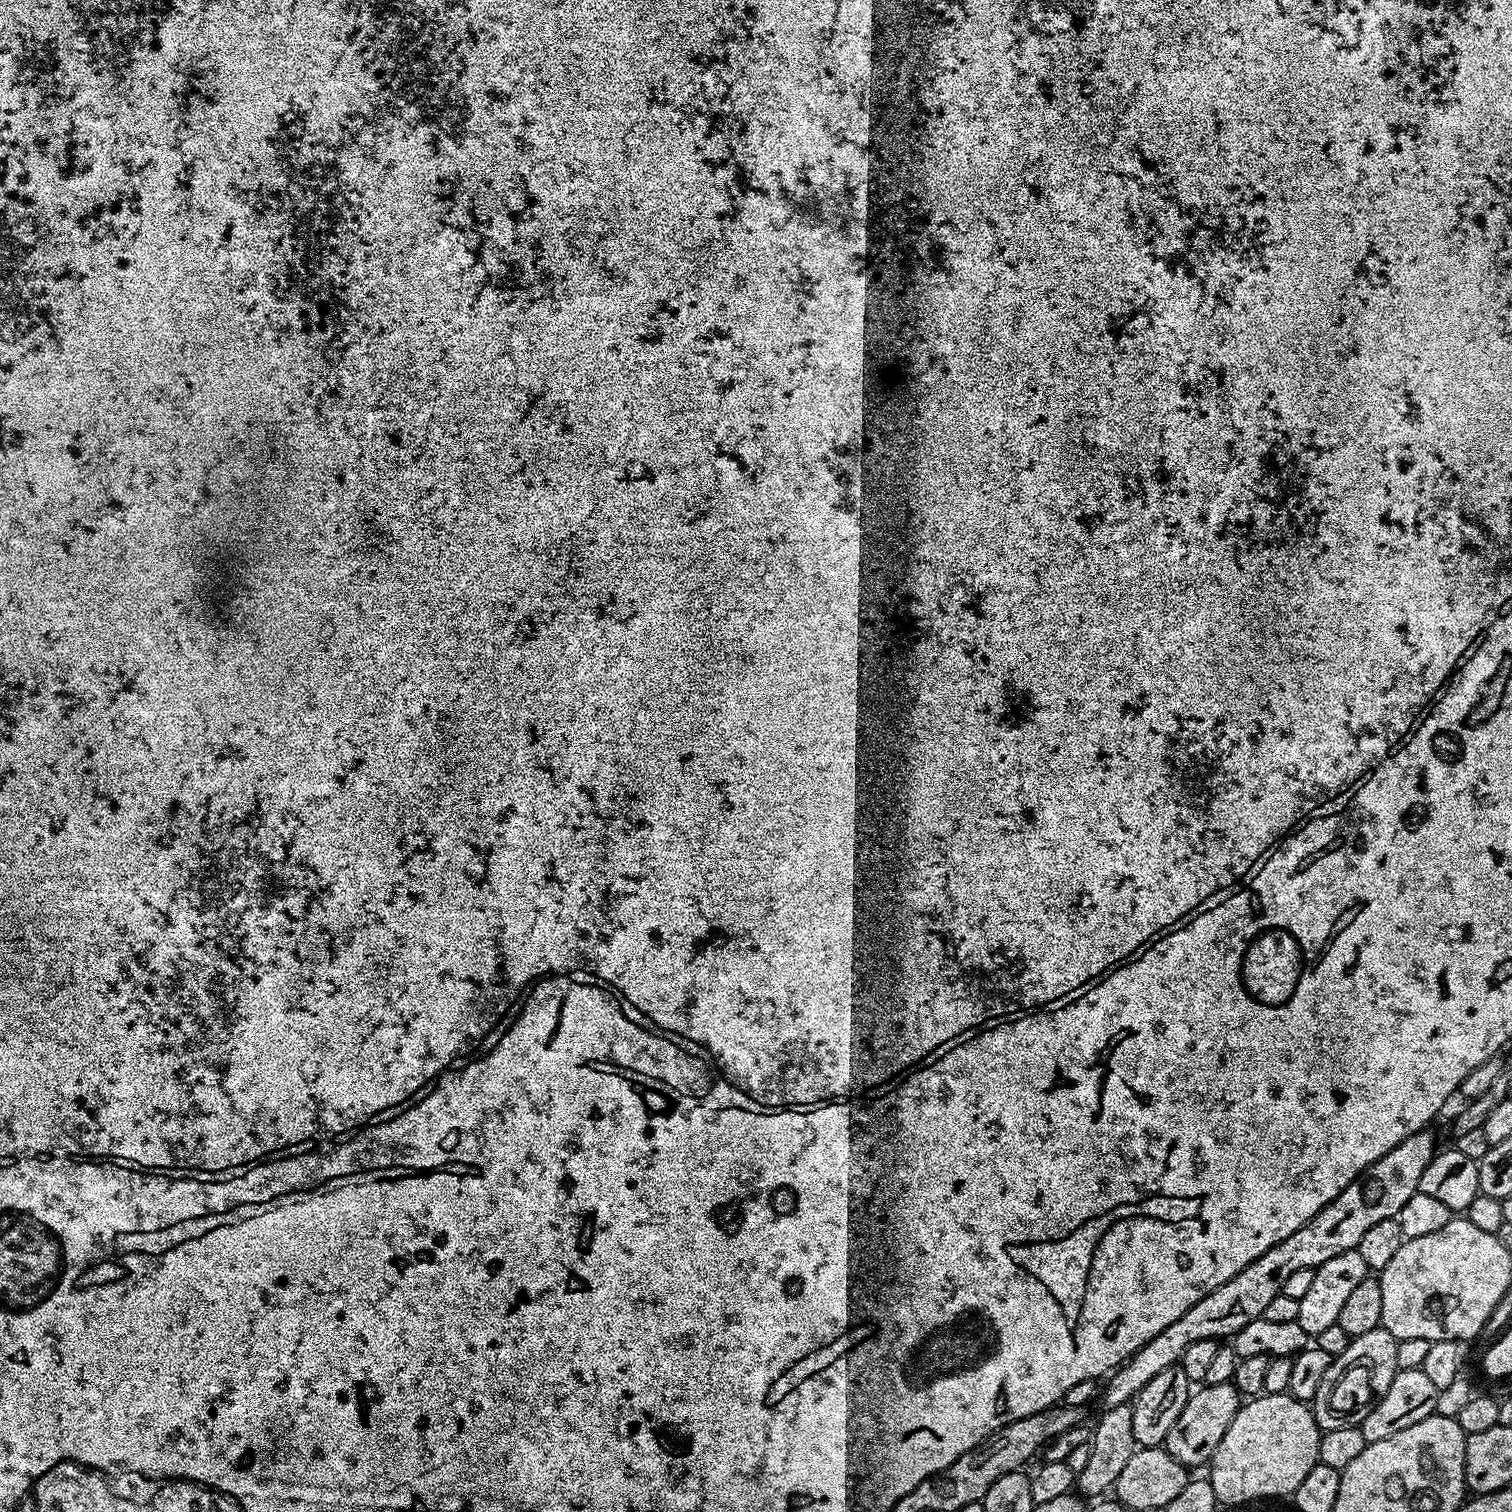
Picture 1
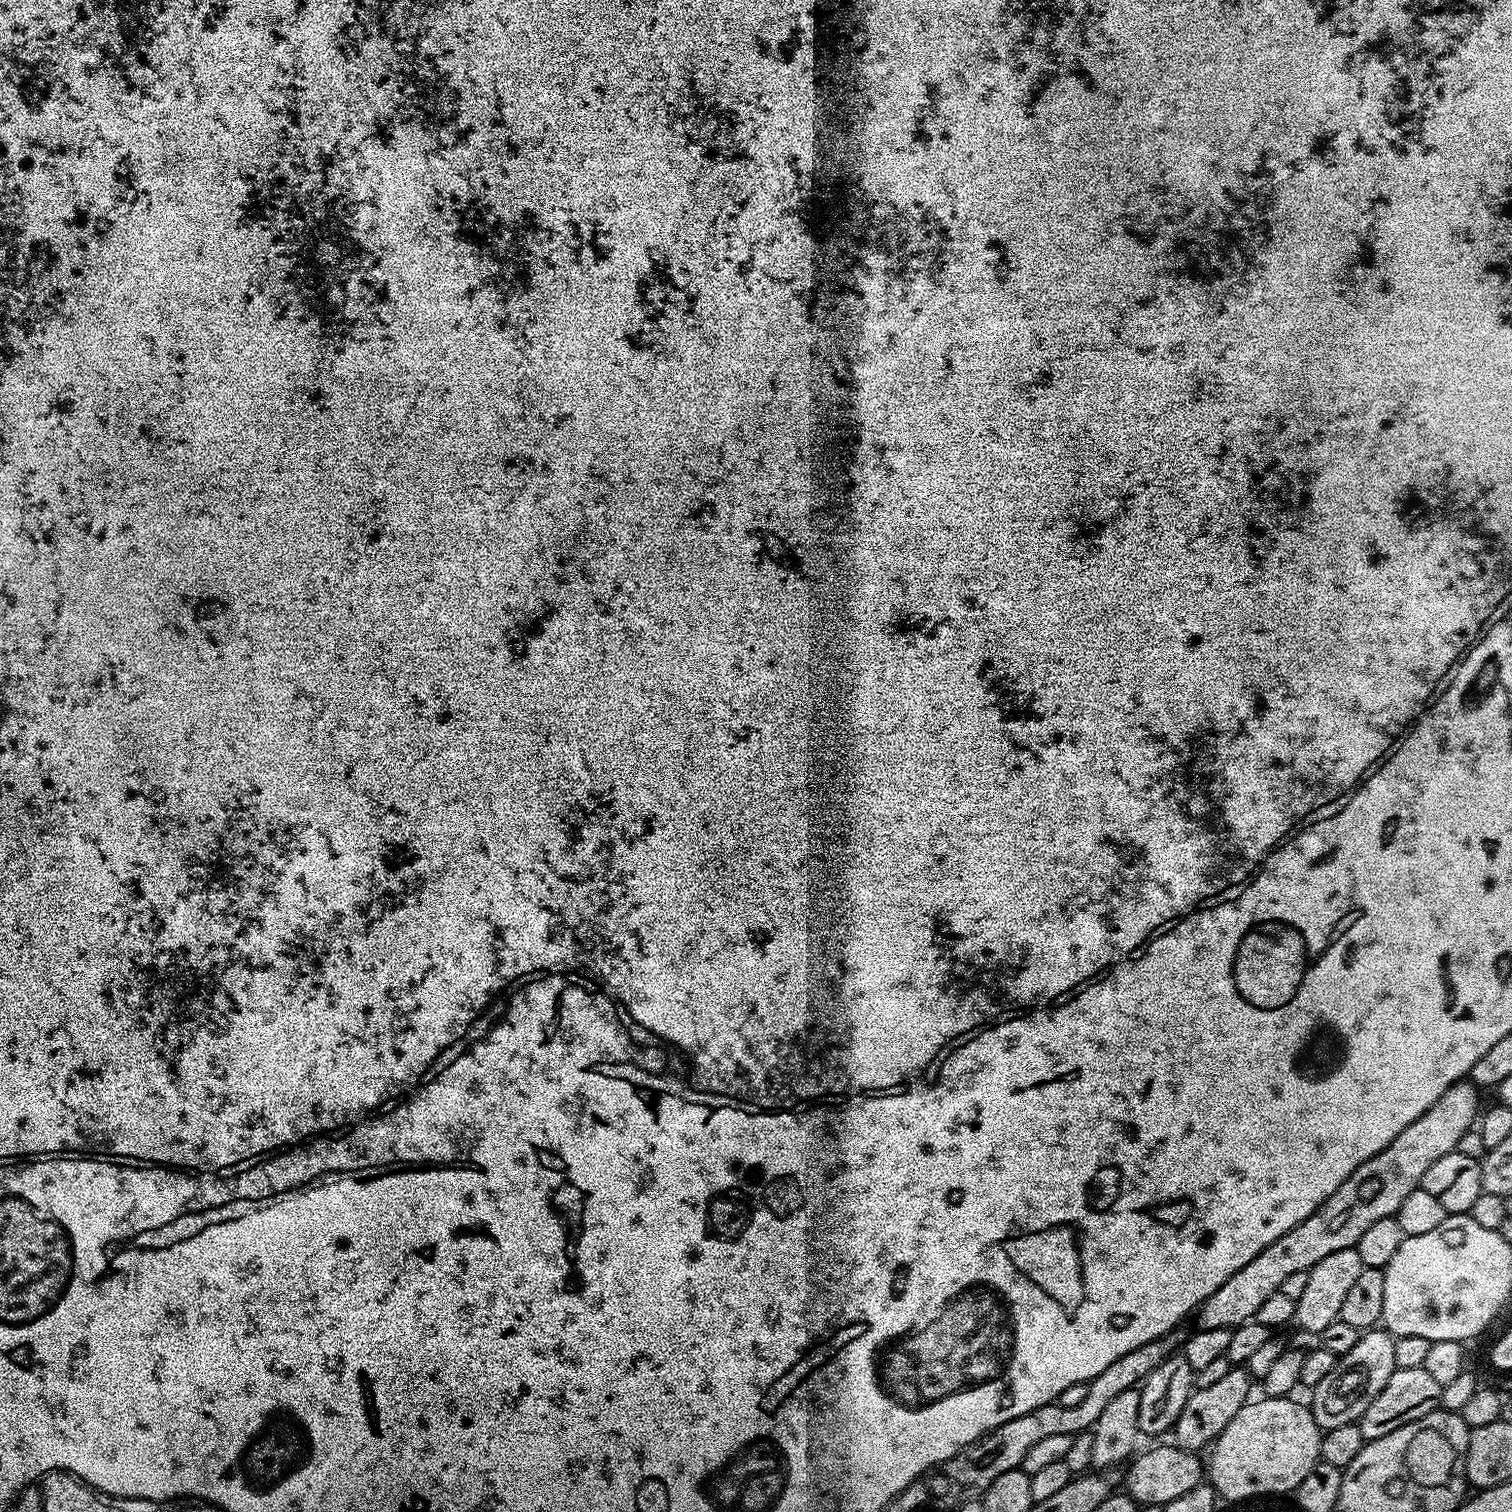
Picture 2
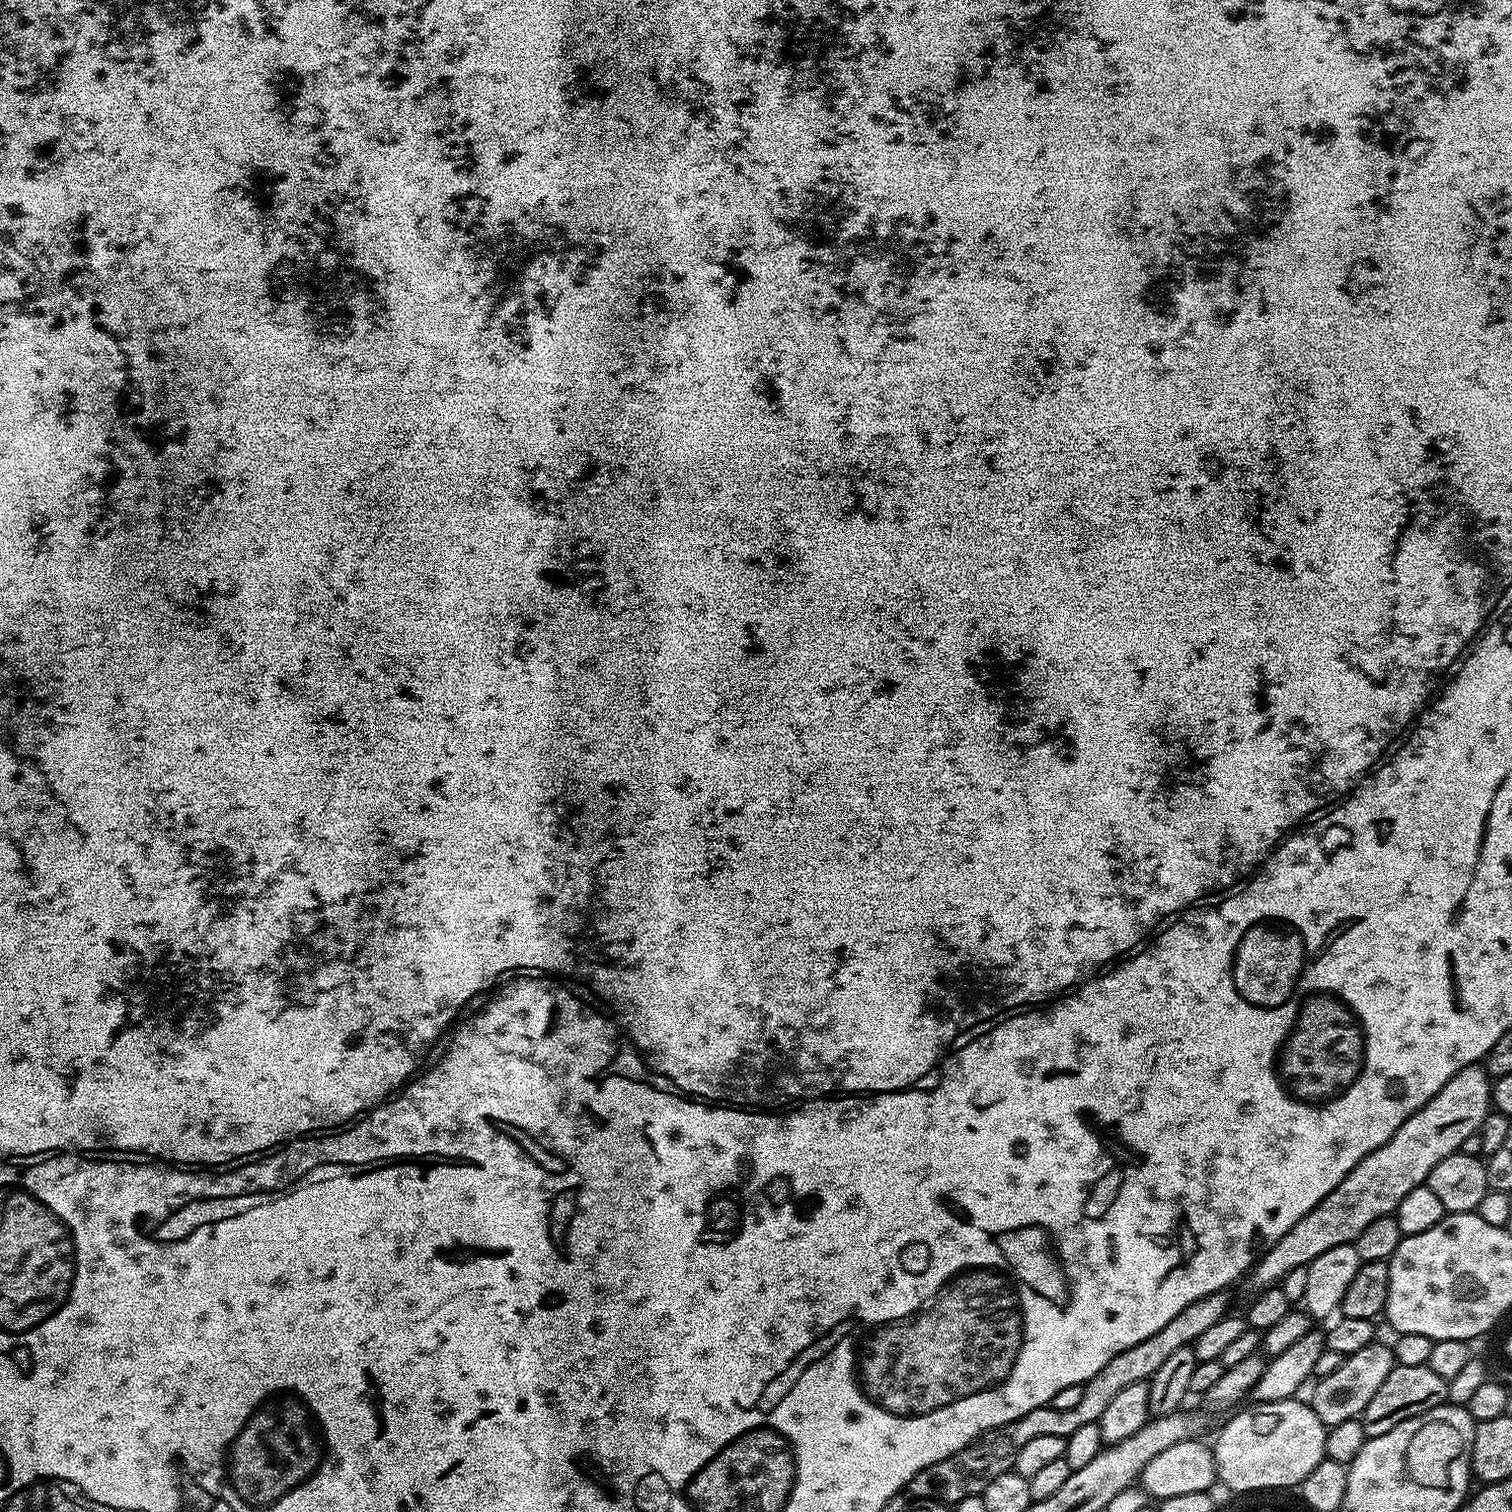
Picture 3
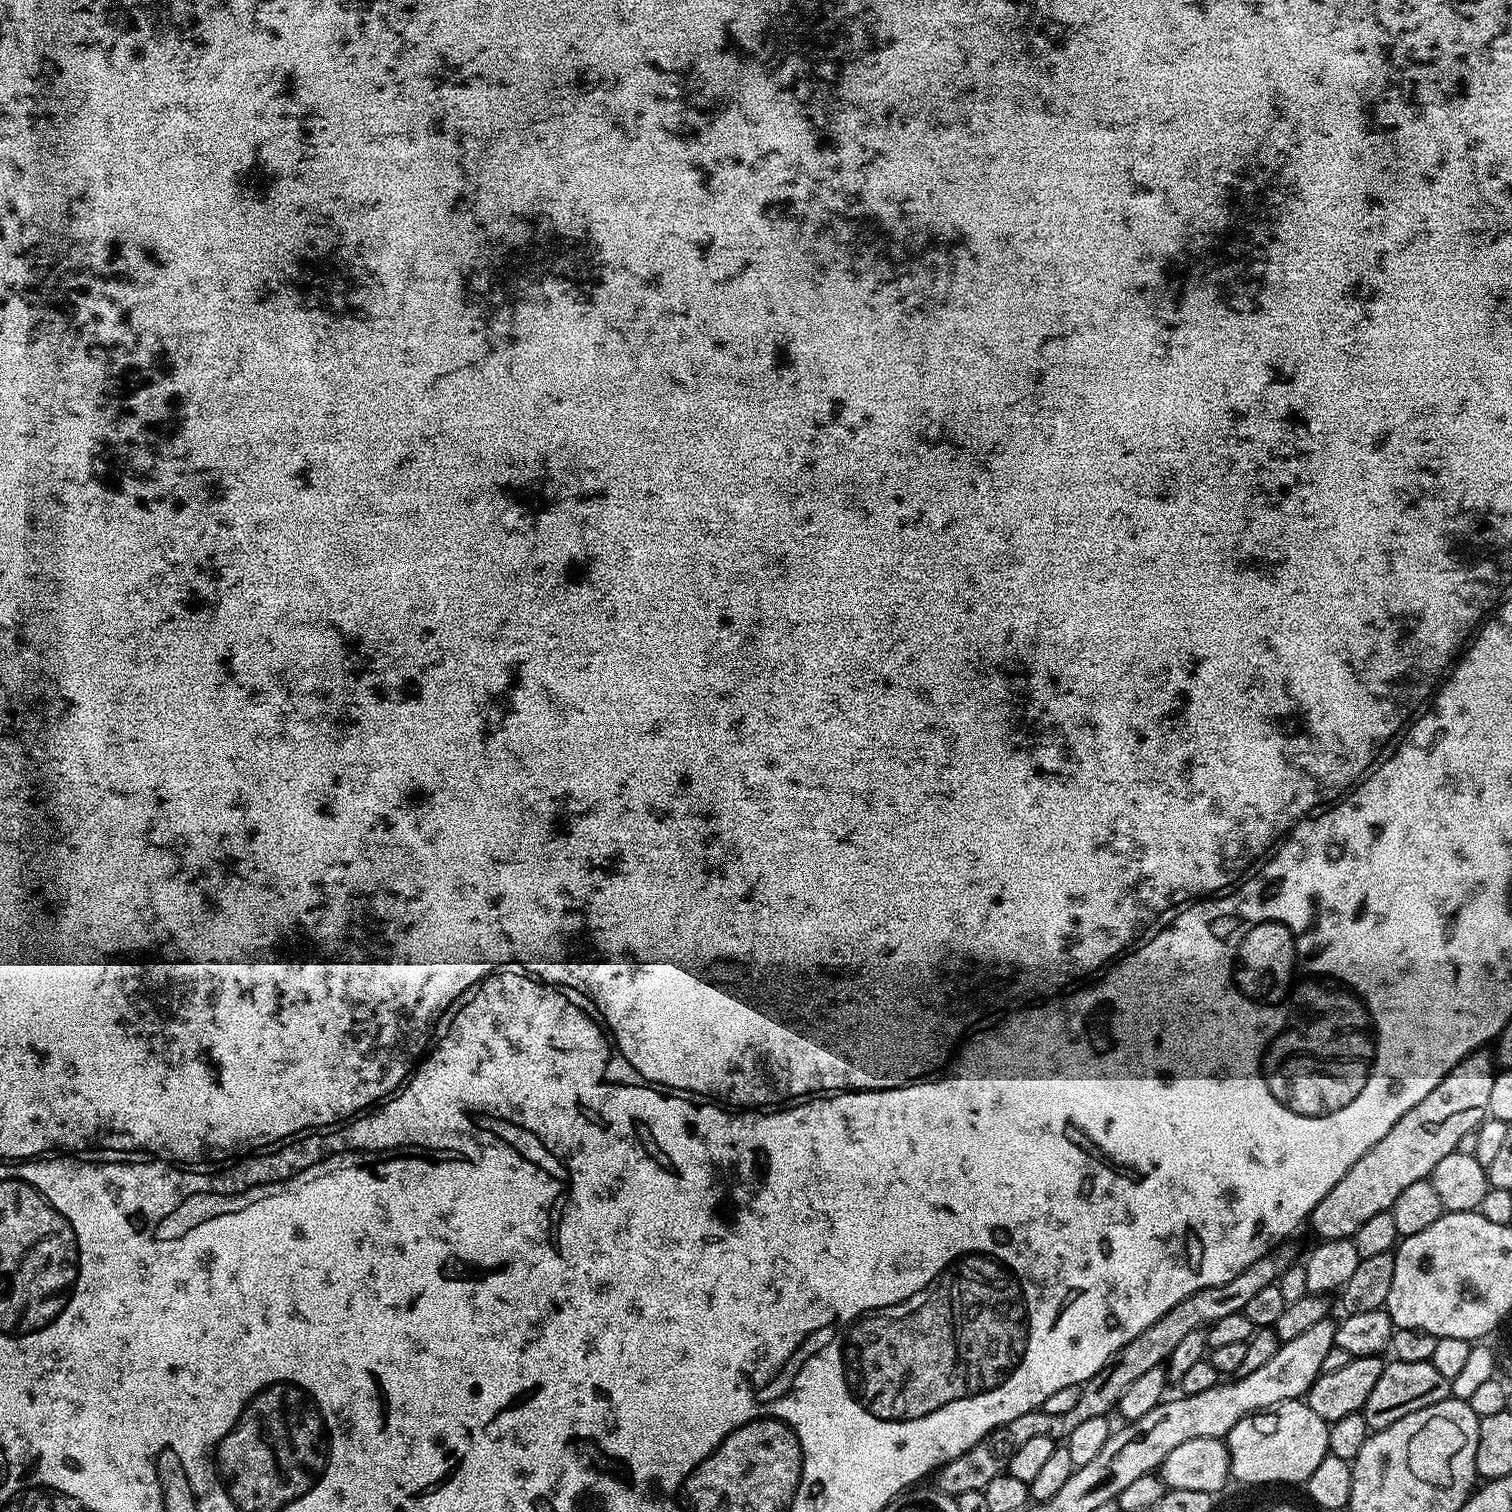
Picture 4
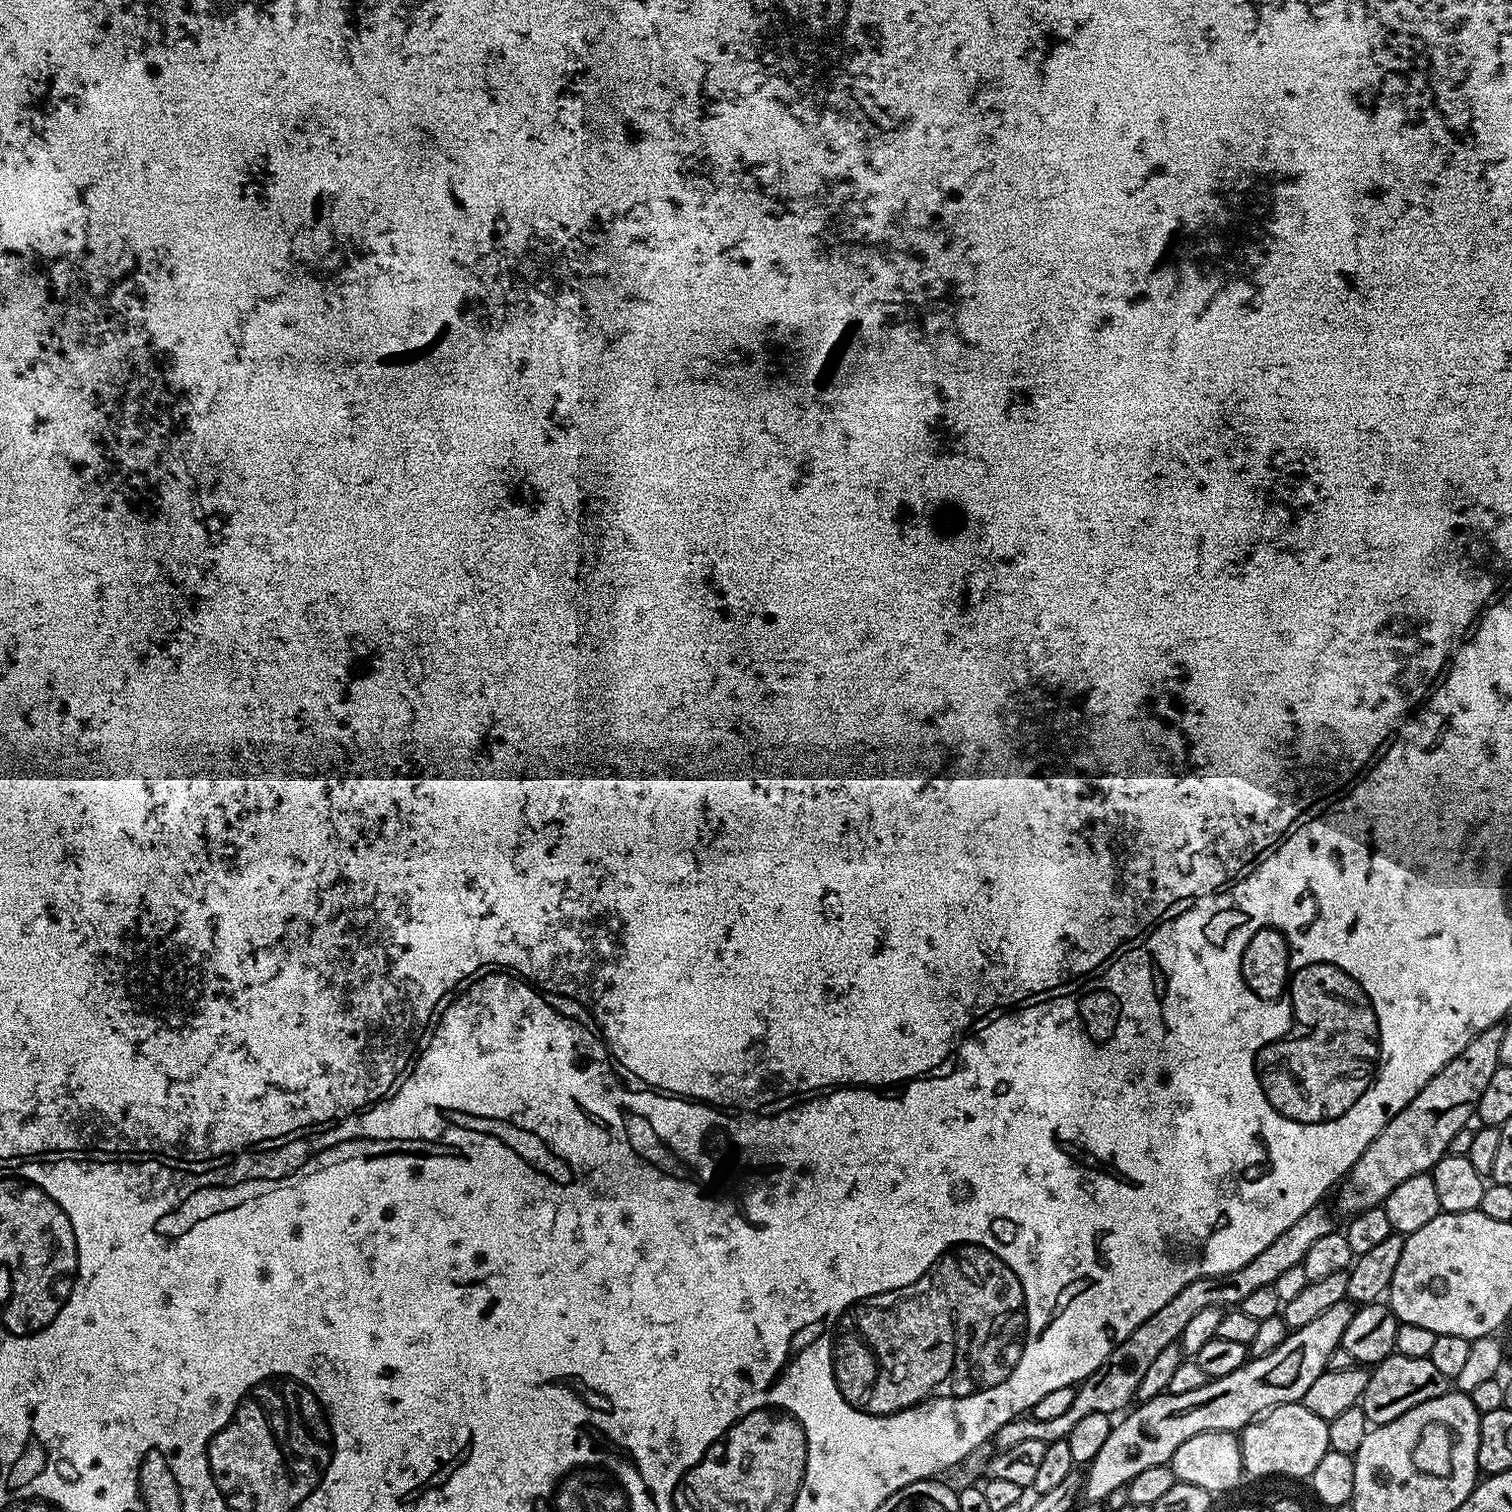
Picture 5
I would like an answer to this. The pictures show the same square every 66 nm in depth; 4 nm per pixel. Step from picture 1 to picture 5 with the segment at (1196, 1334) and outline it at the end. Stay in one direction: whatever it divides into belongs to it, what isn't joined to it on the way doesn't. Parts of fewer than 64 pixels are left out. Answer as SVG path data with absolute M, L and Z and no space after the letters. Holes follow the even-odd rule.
M1503 1023L1482 1030L1458 1058L1450 1058L1450 1062L1446 1062L1446 1066L1418 1090L1412 1101L1386 1122L1374 1142L1370 1142L1356 1159L1350 1173L1352 1188L1339 1189L1336 1204L1345 1212L1345 1217L1351 1218L1357 1212L1383 1205L1394 1186L1402 1186L1406 1178L1414 1178L1423 1172L1431 1173L1434 1165L1449 1155L1448 1147L1454 1142L1454 1134L1469 1127L1468 1119L1476 1116L1476 1103L1482 1098L1490 1078L1494 1078L1494 1070L1501 1066L1503 1037Z

